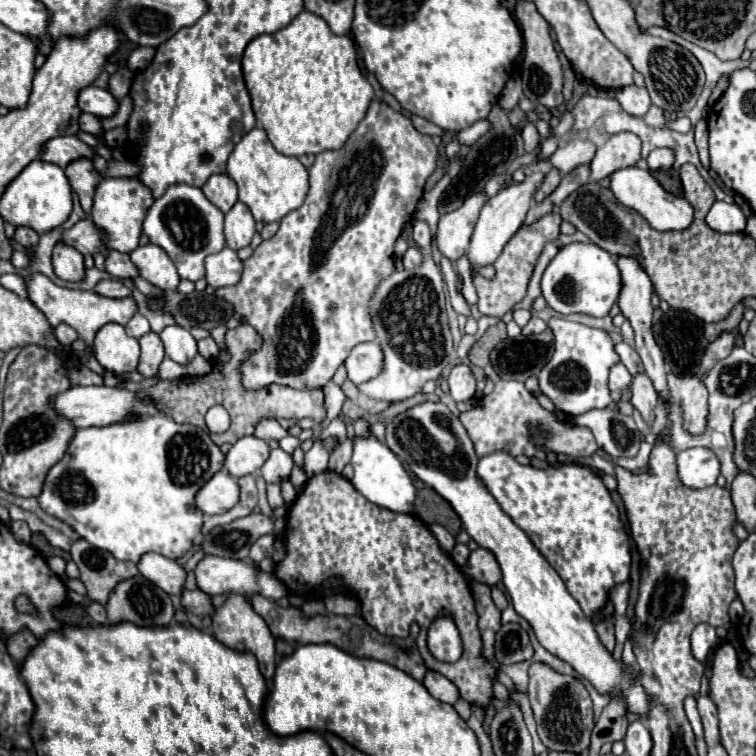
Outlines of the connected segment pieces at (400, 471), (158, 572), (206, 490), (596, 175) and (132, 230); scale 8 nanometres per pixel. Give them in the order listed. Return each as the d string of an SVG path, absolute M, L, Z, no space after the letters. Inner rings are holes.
M356 438L354 440L354 454L352 454L352 466L354 466L354 478L352 484L360 494L364 494L370 502L388 508L392 512L400 514L414 514L414 500L416 500L416 488L412 484L412 478L404 470L402 462L396 458L396 454L376 440L370 438Z
M148 552L140 558L138 562L138 570L144 578L152 580L158 588L162 588L168 594L176 594L180 596L184 592L184 582L186 582L186 570L160 554Z
M222 468L218 474L208 480L200 492L196 494L196 506L204 514L220 514L234 508L240 500L240 486L238 482L228 474L226 468Z
M620 132L610 136L610 140L596 150L596 156L590 164L590 178L600 180L610 176L620 168L634 166L640 160L642 140L632 132Z
M104 178L94 194L94 208L90 218L98 228L106 232L104 242L108 248L118 252L132 252L142 234L142 222L148 212L148 208L154 204L152 190L142 184L138 178Z

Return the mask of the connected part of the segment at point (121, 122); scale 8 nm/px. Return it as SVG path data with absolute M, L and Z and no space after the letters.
M127 95L119 105L118 112L110 118L102 118L102 128L106 132L116 127L124 126L133 110L133 101L129 95Z

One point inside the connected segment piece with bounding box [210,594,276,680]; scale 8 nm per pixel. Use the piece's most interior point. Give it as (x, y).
(235, 624)

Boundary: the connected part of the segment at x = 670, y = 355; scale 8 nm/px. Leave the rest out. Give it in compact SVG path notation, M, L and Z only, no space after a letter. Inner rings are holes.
M736 304L736 308L730 312L730 316L726 320L722 320L722 322L716 322L716 324L700 324L700 320L696 320L694 316L690 316L686 312L670 310L660 320L658 330L656 330L656 324L654 324L654 338L660 344L670 370L674 374L678 374L678 376L692 376L692 374L698 372L698 364L700 364L700 358L704 354L704 346L708 342L716 340L716 336L720 336L720 332L734 330L740 324L742 316L744 316L744 304Z

